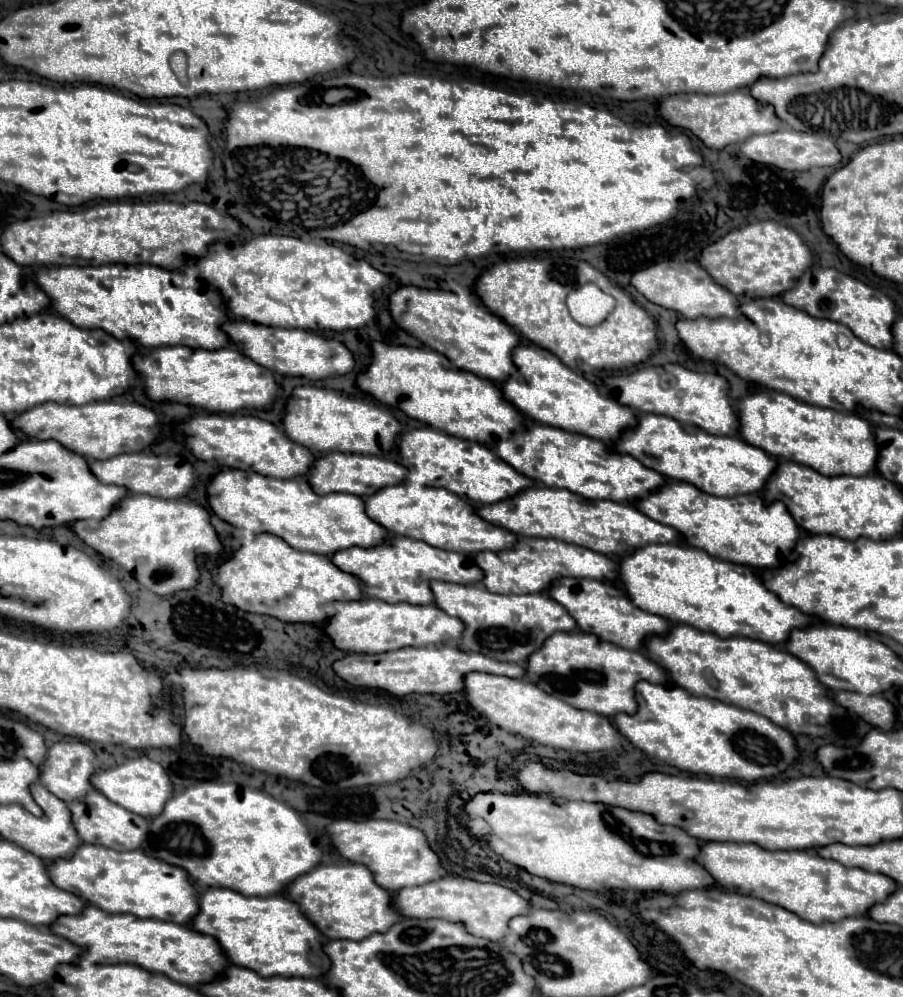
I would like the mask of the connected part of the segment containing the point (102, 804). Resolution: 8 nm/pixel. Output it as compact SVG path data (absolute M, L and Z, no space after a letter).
M91 789L83 799L71 801L69 811L71 811L71 821L75 825L75 831L83 843L107 845L109 849L139 849L147 839L149 819L139 817L137 813L131 813L111 803L105 795L101 795L95 789Z

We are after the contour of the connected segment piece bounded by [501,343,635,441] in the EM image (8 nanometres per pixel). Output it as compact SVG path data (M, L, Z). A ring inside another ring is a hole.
M517 345L513 351L515 373L501 383L501 393L521 415L535 423L567 429L599 441L615 441L623 429L635 425L635 415L629 407L603 395L583 375L565 367L551 351L537 345Z

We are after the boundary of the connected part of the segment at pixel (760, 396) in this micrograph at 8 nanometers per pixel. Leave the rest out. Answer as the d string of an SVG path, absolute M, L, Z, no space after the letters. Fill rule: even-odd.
M761 391L747 395L739 399L737 403L737 417L739 417L739 433L741 437L759 449L763 449L771 457L781 457L781 459L791 459L795 463L807 465L815 471L819 471L825 477L833 475L867 475L875 471L875 461L877 461L877 445L873 441L873 427L867 419L855 415L855 413L839 413L833 409L823 409L815 405L801 403L787 393L781 391Z

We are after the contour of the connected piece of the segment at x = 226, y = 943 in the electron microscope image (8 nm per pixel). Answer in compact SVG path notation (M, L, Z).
M209 887L203 893L199 893L199 913L195 915L195 921L189 923L191 929L199 929L199 933L211 933L211 937L219 937L219 945L227 949L227 957L231 957L233 965L251 969L259 973L261 977L271 975L283 975L283 977L323 977L331 965L329 957L323 953L325 937L311 925L303 913L299 911L299 905L289 901L283 895L271 895L271 897L243 897L237 891L223 889L223 887Z

